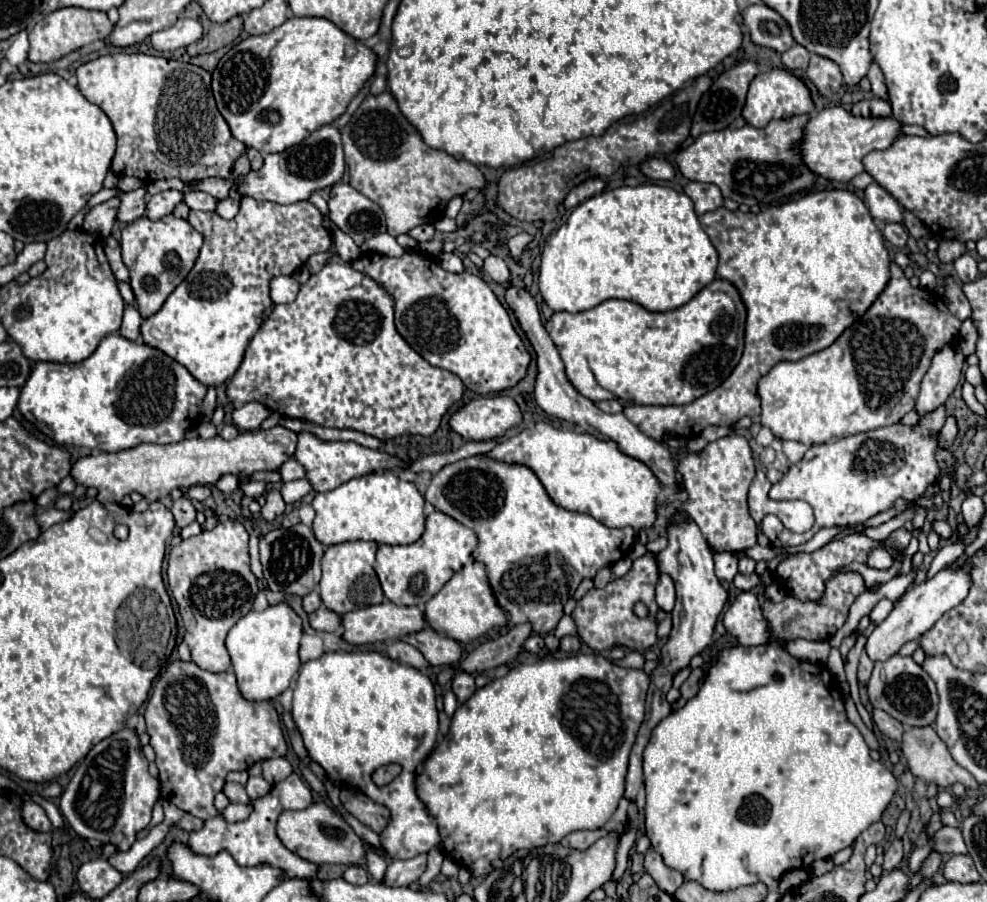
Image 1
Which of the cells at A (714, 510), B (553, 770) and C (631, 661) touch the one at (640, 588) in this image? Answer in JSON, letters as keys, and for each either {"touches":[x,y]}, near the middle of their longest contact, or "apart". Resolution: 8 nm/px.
{"A":"apart","B":{"touches":[596,652]},"C":{"touches":[635,650]}}

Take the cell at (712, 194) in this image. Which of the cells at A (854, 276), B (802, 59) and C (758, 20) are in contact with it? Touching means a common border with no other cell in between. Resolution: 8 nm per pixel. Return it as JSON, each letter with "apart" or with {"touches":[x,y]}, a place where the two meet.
{"A":{"touches":[710,211]},"B":"apart","C":"apart"}

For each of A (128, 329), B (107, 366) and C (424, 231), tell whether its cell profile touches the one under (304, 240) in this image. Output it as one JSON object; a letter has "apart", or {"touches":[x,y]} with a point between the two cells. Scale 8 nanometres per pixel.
{"A":{"touches":[140,329]},"B":{"touches":[150,345]},"C":"apart"}

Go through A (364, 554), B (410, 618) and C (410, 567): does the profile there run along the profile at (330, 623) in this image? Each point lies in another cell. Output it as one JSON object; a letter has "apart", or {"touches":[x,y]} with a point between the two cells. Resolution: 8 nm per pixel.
{"A":{"touches":[331,609]},"B":{"touches":[341,622]},"C":"apart"}

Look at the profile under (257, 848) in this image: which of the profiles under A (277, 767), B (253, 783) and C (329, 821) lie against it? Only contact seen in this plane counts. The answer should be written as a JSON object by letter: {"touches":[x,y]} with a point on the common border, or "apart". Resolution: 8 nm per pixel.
{"A":{"touches":[283,779]},"B":{"touches":[266,794]},"C":{"touches":[282,842]}}

